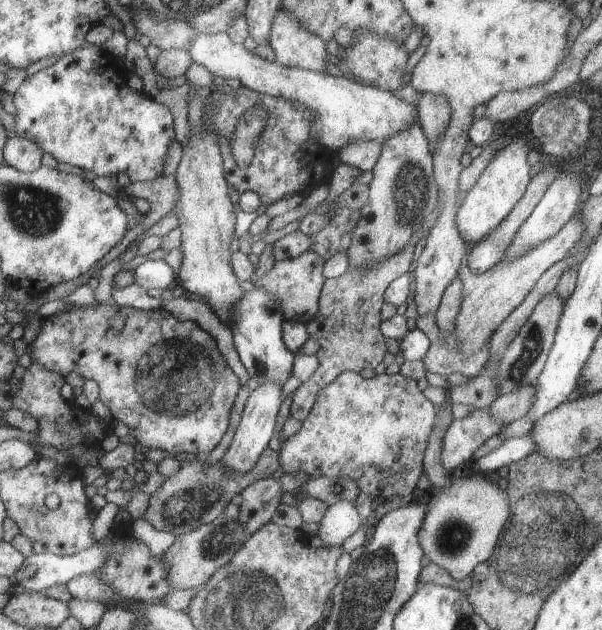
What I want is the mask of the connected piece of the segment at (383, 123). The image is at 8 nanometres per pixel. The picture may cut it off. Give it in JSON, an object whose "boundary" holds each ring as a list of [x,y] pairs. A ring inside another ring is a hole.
{"boundary":[[[225,32],[198,33],[188,51],[193,63],[205,66],[217,82],[227,82],[235,78],[243,87],[294,101],[317,113],[312,134],[322,145],[334,152],[339,152],[342,147],[354,142],[374,142],[382,145],[392,136],[412,127],[418,120],[417,103],[398,98],[392,91],[363,85],[347,77],[327,74],[325,71],[285,66],[276,60],[267,61],[248,50],[243,43],[233,41]]]}

